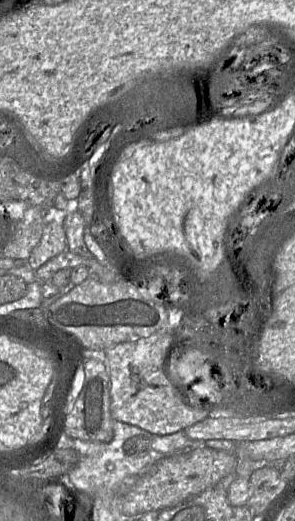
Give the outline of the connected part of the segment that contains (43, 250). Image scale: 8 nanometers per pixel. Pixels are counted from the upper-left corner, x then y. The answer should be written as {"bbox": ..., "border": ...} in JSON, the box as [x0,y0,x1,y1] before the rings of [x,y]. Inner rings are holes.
{"bbox":[28,223,67,270],"border":[[[45,223],[40,237],[28,258],[28,264],[36,270],[51,257],[67,249],[62,224]]]}

